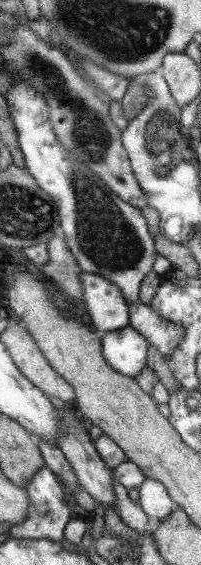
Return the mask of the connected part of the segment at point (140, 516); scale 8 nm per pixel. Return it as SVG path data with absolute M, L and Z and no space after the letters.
M111 468L110 478L113 486L115 501L113 505L117 510L118 516L122 518L125 525L129 526L133 530L140 531L141 533L149 533L149 537L153 539L153 543L157 546L157 542L154 538L154 523L150 520L145 511L141 508L141 504L134 503L128 495L128 489L119 483L115 477L115 469Z

